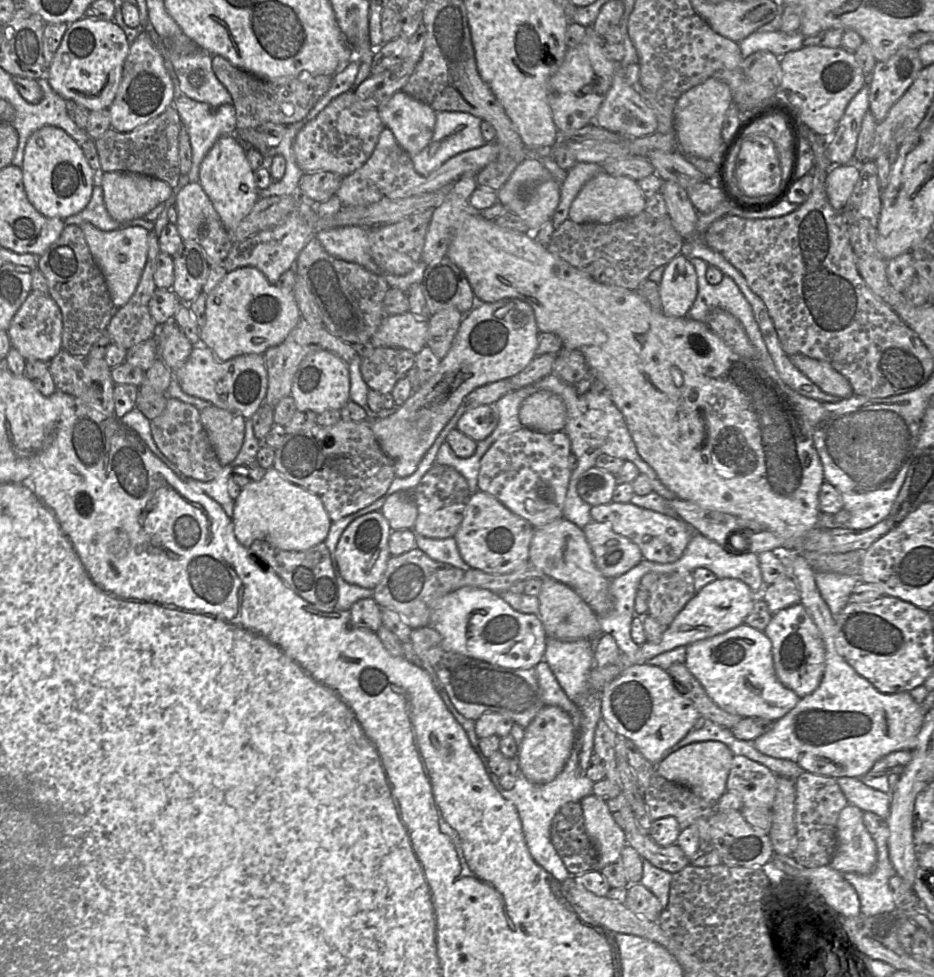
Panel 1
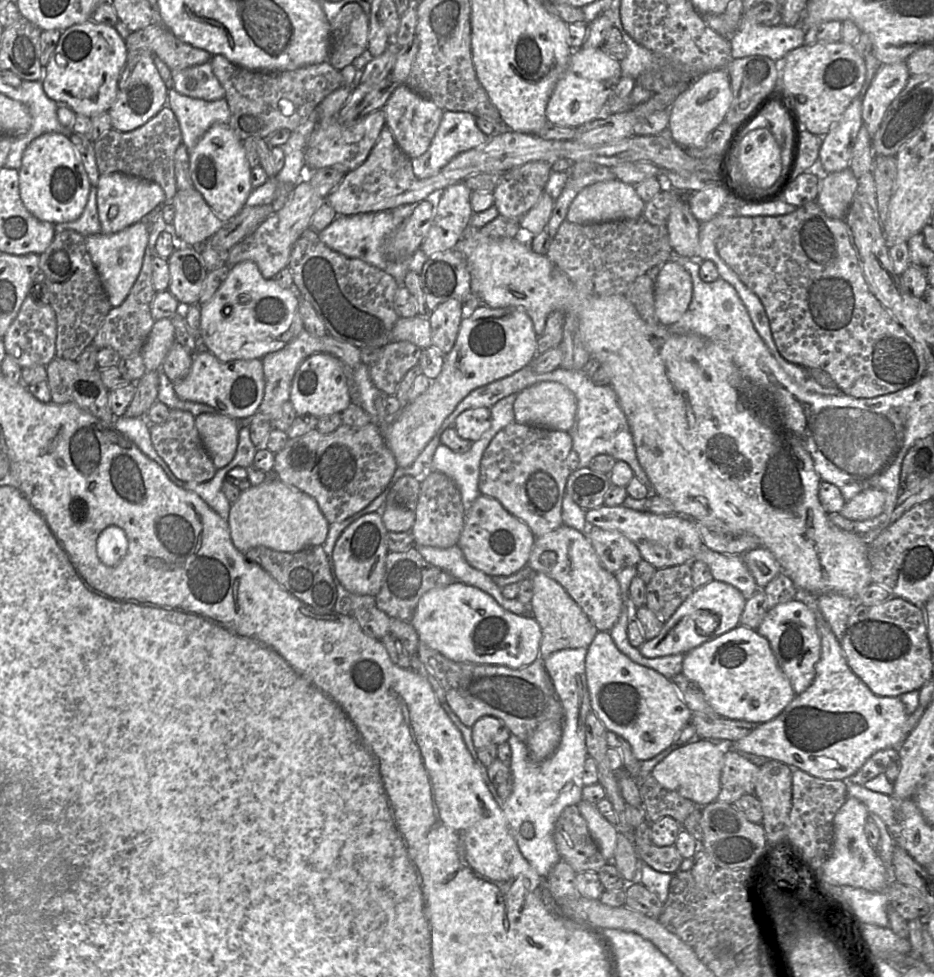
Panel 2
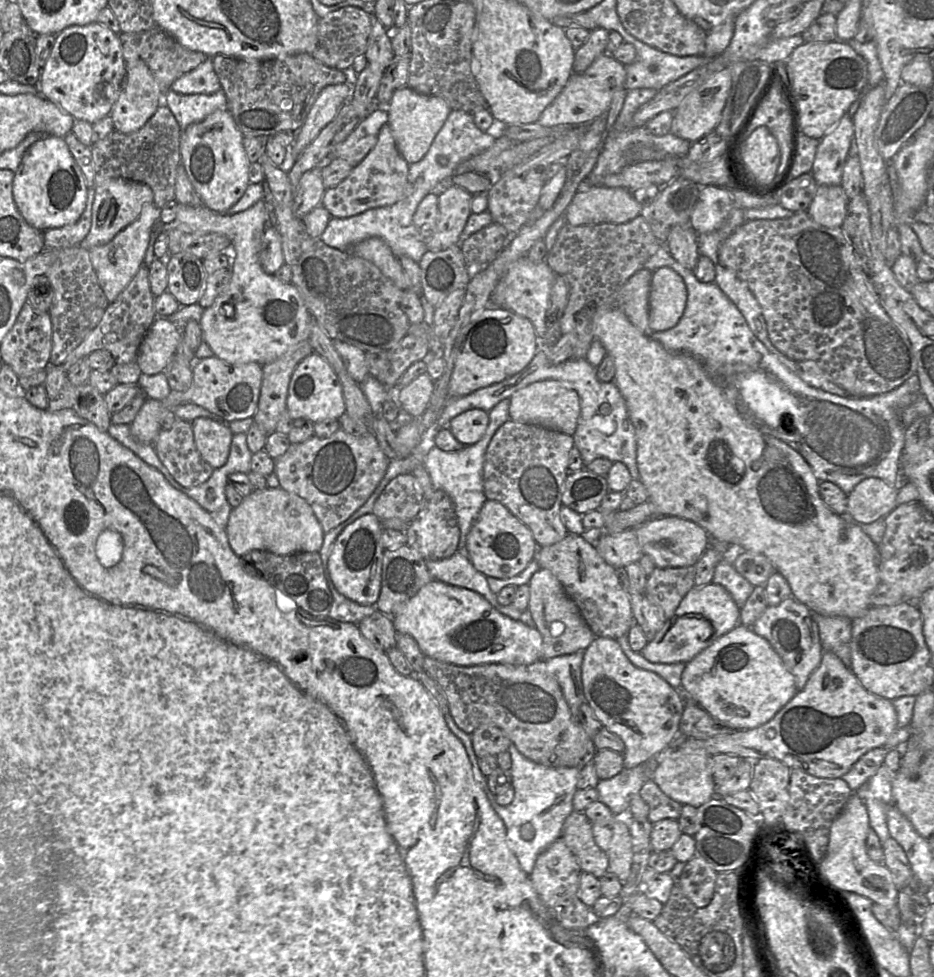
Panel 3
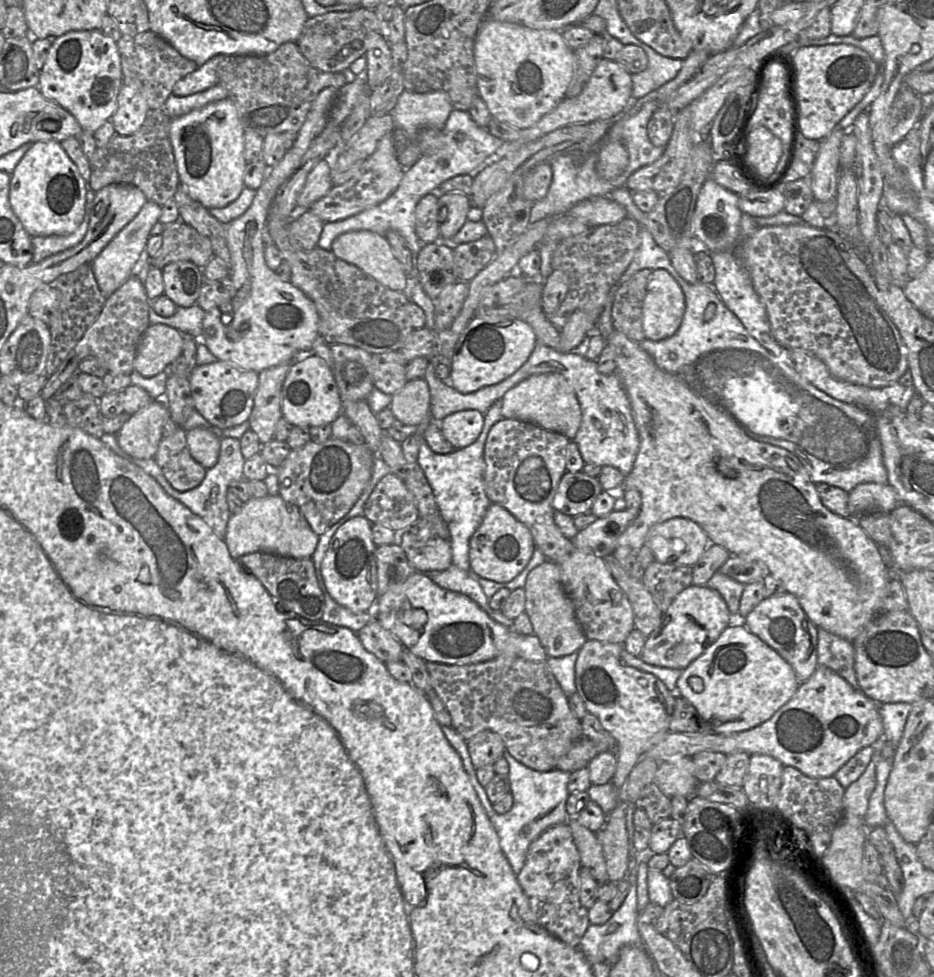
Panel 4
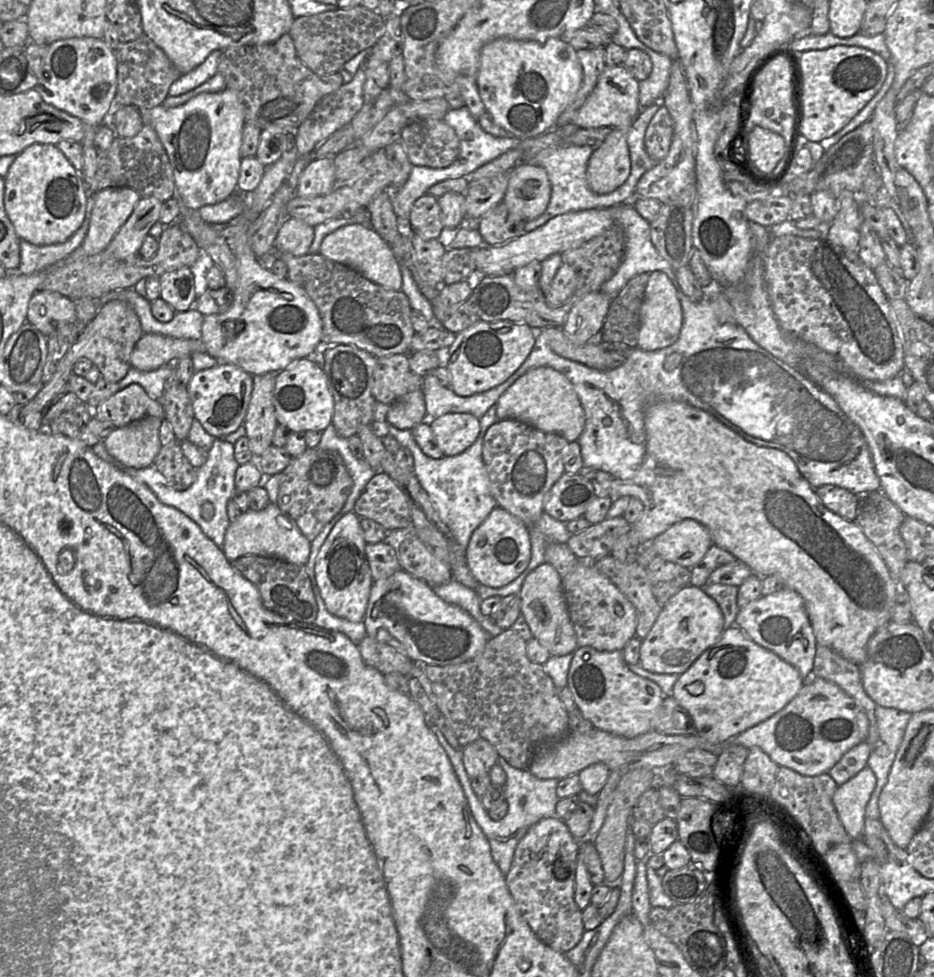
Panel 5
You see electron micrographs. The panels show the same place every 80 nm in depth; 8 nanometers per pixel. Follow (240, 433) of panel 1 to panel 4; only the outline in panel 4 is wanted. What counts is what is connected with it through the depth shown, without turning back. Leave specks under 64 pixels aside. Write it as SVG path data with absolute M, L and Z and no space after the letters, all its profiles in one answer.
M201 427L189 430L186 435L192 457L205 469L217 464L221 438L215 432Z

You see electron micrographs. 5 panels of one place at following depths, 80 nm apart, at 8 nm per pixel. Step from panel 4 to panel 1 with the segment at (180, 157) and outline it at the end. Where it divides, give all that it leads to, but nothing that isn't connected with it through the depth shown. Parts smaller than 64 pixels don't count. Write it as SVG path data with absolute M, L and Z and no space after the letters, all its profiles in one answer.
M223 136L214 143L201 163L198 183L226 231L234 230L259 199L259 191L246 152L233 136Z

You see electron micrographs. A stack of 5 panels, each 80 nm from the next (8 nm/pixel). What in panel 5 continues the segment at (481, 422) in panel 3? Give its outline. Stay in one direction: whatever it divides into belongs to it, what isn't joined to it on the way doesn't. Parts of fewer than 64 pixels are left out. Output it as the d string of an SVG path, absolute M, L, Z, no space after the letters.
M447 413L430 420L435 442L444 456L468 449L480 434L480 419L470 413Z

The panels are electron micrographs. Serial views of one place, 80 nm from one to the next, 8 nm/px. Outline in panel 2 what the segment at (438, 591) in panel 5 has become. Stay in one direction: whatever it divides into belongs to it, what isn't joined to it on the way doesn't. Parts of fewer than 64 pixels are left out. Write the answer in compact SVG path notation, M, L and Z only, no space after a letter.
M413 545L413 547L425 561L451 574L458 582L489 594L506 611L515 615L522 615L525 612L524 604L516 598L504 598L501 588L491 577L470 566L457 545L445 549L421 545Z

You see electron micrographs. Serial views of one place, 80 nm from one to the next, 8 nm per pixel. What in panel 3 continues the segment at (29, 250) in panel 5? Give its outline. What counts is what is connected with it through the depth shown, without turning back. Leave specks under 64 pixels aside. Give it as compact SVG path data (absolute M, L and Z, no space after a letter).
M93 187L88 188L85 209L76 223L43 231L43 251L56 251L80 244L91 228L94 195L95 189Z

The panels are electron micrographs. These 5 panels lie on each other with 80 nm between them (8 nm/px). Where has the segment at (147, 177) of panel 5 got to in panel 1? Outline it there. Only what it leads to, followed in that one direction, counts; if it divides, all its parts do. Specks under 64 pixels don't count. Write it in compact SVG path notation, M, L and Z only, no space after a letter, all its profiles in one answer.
M170 106L163 113L131 132L117 132L109 128L95 140L103 172L125 172L154 177L174 189L179 182L179 134L181 120L177 110Z

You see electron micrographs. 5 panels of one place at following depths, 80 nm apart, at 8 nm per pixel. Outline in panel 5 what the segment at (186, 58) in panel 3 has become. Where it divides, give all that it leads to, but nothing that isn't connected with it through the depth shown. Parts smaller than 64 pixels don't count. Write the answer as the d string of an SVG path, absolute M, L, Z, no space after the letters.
M146 35L126 42L118 43L114 50L117 61L117 90L115 105L133 105L150 109L162 105L167 98L170 86L181 76L167 55Z

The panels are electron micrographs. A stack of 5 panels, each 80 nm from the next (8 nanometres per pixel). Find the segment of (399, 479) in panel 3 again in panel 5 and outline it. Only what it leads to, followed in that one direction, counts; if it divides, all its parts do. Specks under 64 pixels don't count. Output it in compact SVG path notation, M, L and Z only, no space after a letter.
M376 473L355 502L353 512L379 523L386 530L412 526L408 498L386 473Z

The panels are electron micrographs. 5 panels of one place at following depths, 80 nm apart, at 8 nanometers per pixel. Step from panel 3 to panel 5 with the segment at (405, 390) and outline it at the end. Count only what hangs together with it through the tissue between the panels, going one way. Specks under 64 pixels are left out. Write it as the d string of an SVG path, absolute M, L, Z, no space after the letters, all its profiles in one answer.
M410 392L390 405L386 422L401 430L412 430L416 425L427 422L424 393Z

